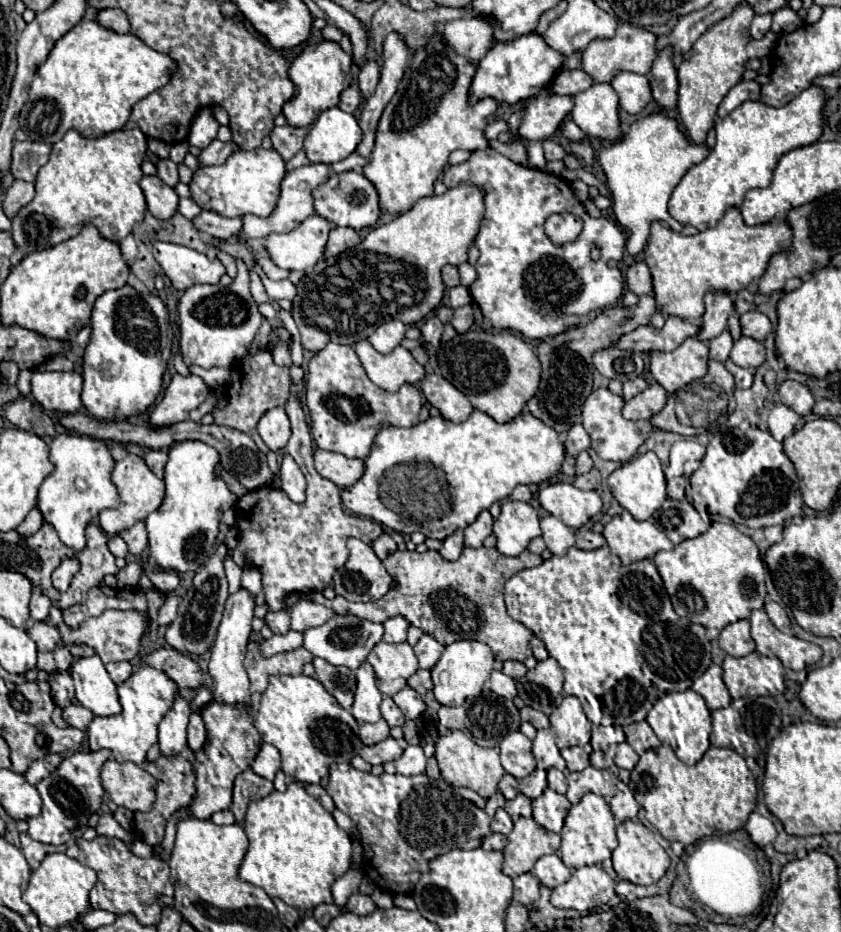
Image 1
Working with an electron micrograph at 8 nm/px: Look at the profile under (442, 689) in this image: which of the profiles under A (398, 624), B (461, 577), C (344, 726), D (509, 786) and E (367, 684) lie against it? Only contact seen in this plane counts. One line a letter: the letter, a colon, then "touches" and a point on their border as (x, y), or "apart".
A: apart
B: touches (477, 641)
C: apart
D: apart
E: apart

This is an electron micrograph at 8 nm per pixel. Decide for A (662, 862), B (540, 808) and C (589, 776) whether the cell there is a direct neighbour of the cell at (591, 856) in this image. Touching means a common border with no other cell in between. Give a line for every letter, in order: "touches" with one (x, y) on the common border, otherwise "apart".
A: touches (617, 841)
B: touches (565, 818)
C: touches (592, 793)

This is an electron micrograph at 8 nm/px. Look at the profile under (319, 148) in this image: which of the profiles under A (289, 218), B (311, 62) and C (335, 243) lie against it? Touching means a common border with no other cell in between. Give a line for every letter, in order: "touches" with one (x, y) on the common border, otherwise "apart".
A: touches (320, 162)
B: touches (321, 112)
C: apart

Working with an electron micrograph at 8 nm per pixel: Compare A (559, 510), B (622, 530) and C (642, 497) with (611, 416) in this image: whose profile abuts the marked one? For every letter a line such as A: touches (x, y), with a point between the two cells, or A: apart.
A: apart
B: apart
C: touches (630, 459)

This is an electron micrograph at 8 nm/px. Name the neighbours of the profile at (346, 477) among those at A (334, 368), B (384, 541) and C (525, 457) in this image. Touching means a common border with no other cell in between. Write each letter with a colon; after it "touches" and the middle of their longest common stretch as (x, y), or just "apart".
A: touches (339, 453)
B: apart
C: touches (358, 479)

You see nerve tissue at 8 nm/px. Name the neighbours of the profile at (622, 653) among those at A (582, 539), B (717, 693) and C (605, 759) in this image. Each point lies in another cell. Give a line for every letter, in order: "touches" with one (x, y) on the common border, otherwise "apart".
A: touches (590, 549)
B: touches (703, 672)
C: apart

